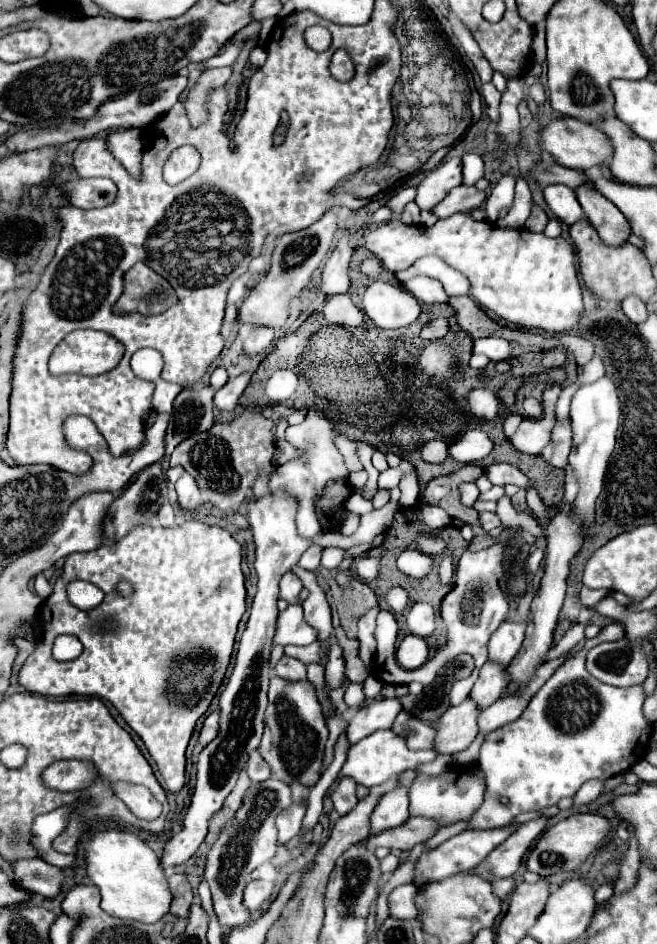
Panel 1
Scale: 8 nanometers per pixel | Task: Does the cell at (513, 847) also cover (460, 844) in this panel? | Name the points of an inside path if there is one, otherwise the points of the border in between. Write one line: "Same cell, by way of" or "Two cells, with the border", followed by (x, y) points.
Two cells, with the border (471, 870), (483, 861), (491, 851), (494, 851), (495, 847), (498, 847), (503, 841), (511, 837), (517, 829), (520, 829), (520, 825)

